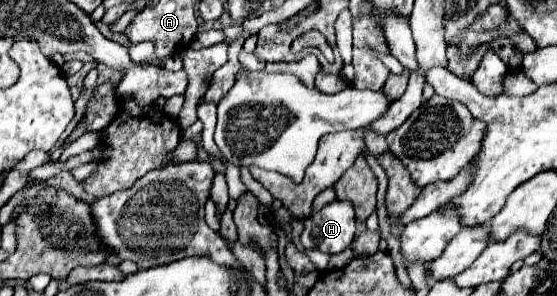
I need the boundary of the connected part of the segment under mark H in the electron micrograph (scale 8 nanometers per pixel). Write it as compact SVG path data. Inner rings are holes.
M332 201L318 213L304 219L300 243L328 255L348 249L354 241L354 207L346 201Z

